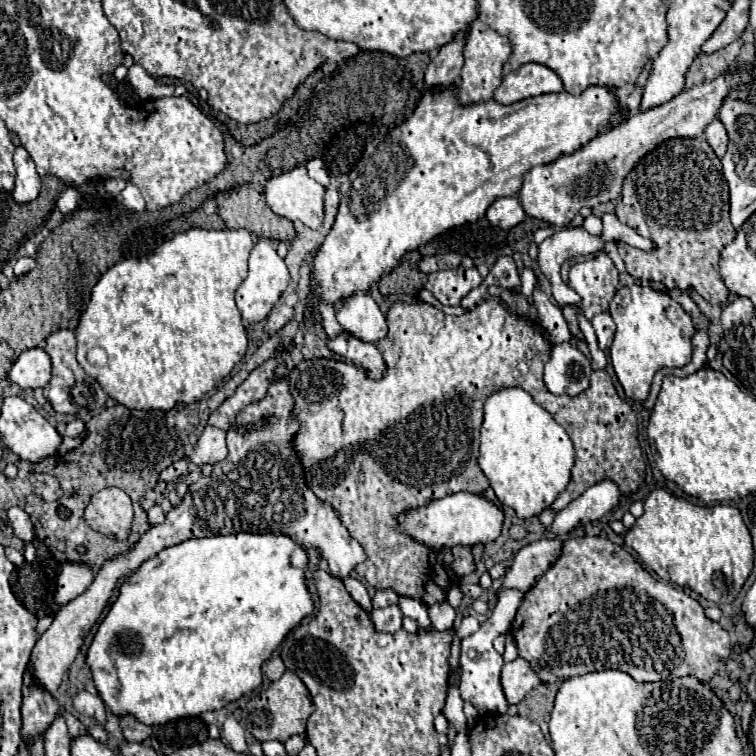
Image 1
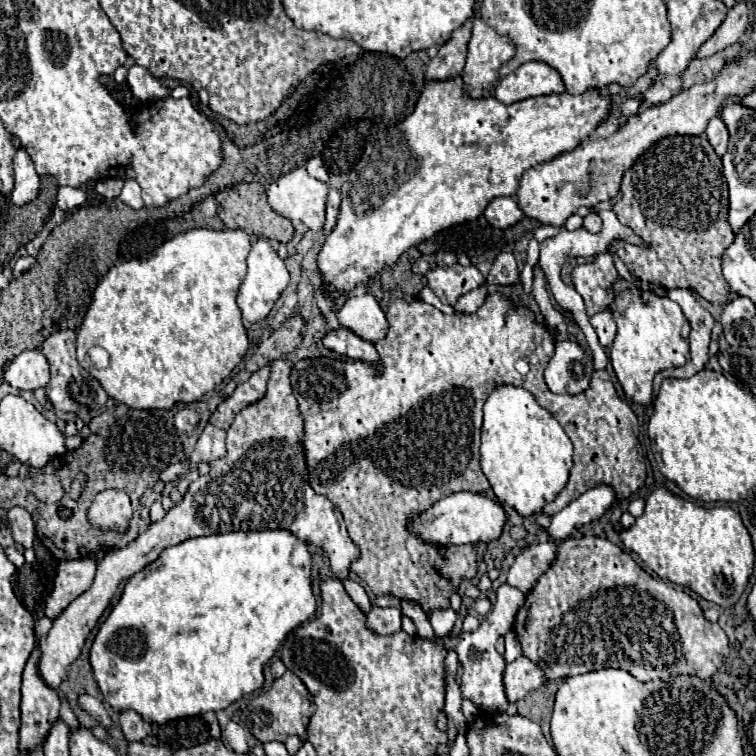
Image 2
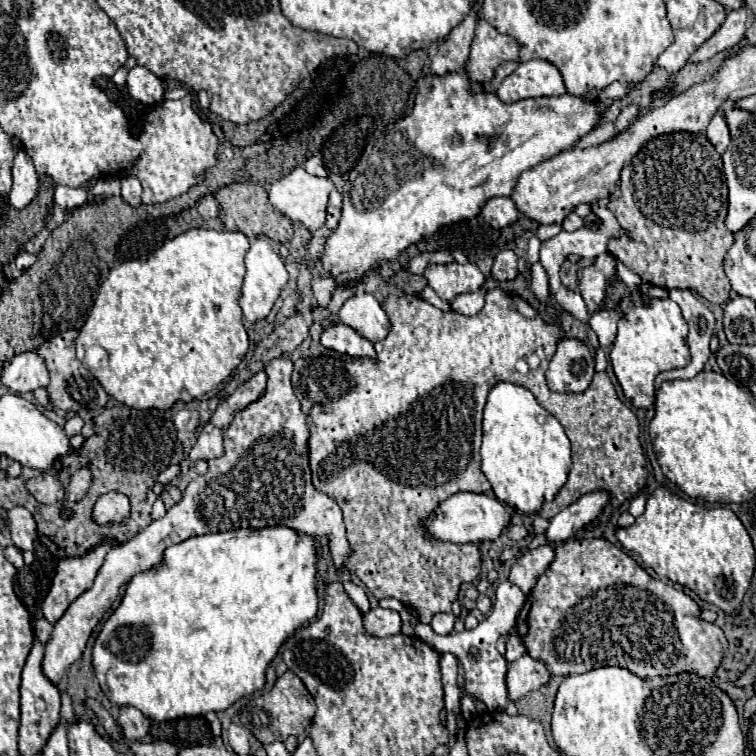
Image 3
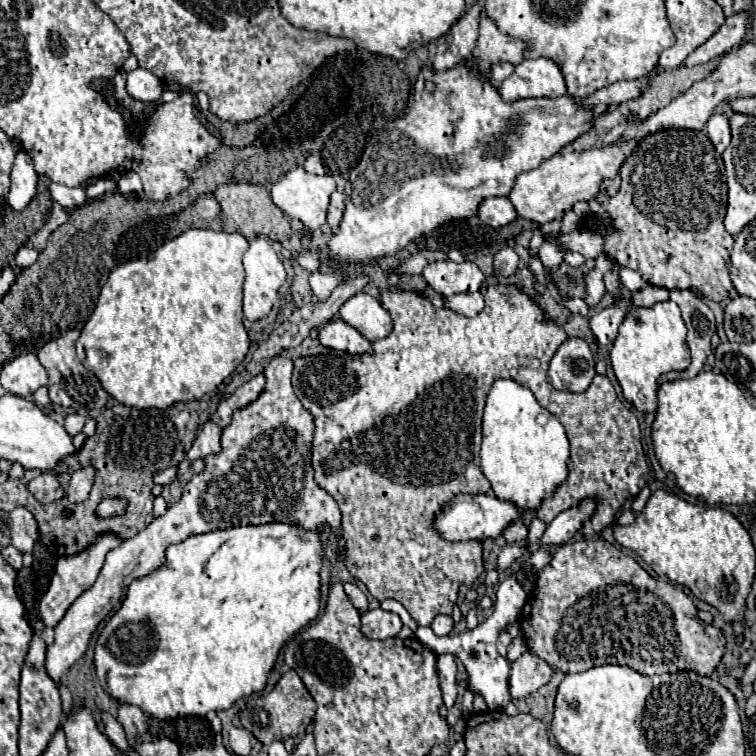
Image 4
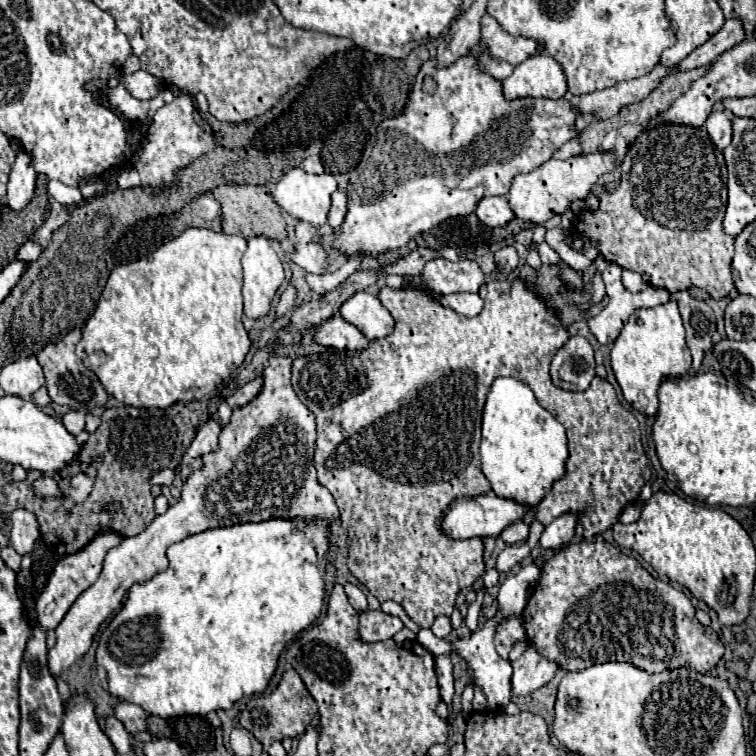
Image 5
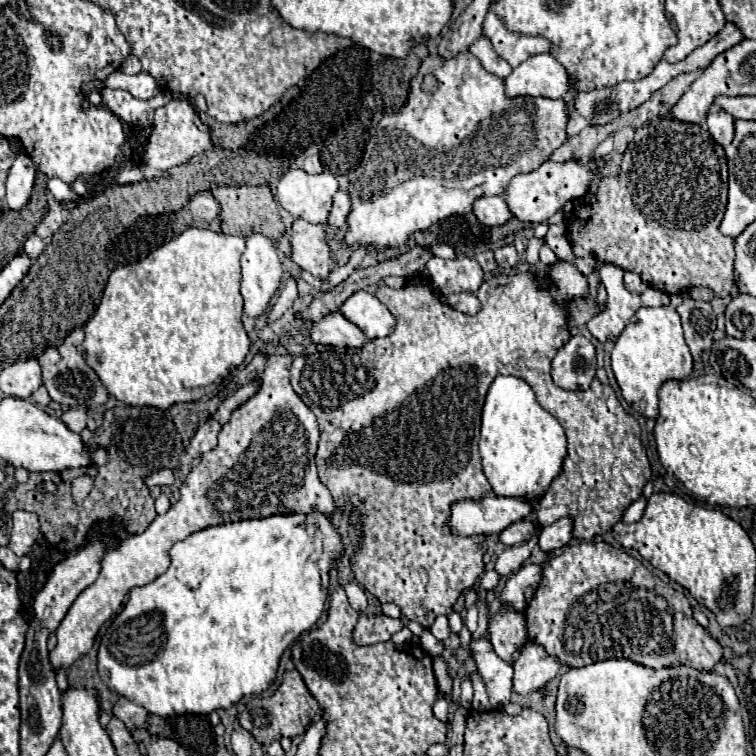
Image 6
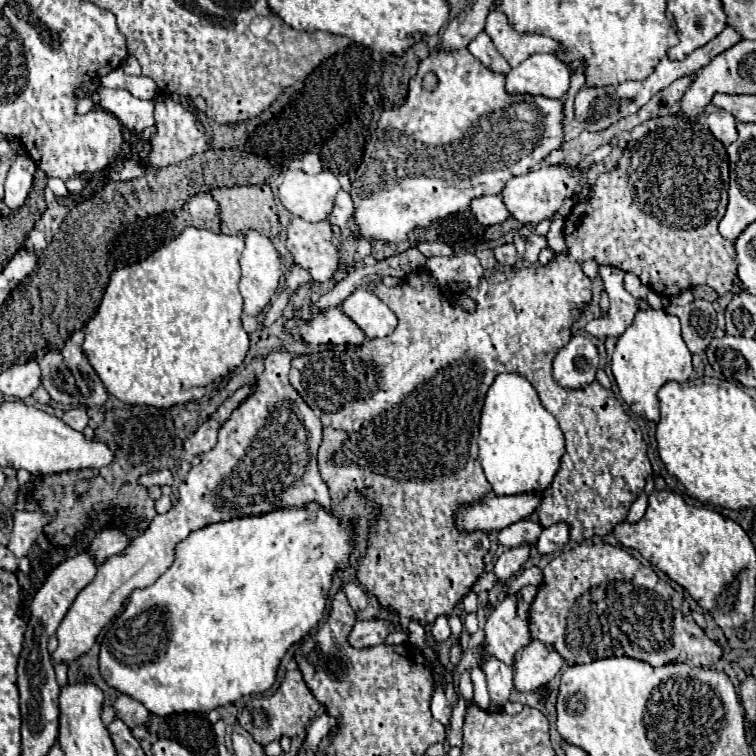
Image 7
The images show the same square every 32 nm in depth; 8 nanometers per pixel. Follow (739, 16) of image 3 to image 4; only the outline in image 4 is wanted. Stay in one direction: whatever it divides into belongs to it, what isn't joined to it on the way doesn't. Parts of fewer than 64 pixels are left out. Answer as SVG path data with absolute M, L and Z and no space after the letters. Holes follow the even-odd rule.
M738 12L738 14L728 16L724 26L710 40L706 40L700 48L696 48L696 52L692 52L684 64L686 66L704 64L724 52L730 52L734 46L742 44L742 40L746 36L746 26L748 26L746 12Z

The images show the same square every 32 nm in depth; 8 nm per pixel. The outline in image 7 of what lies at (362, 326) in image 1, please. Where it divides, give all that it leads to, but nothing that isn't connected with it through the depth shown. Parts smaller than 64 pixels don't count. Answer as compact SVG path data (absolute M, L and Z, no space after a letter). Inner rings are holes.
M358 288L342 304L342 312L360 326L366 338L384 338L394 332L398 320L394 312L372 292Z

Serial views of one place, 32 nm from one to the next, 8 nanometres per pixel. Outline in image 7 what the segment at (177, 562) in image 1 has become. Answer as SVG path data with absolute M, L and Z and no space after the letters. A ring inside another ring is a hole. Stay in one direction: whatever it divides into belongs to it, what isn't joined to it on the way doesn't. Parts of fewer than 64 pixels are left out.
M310 504L306 510L280 508L264 516L248 516L248 518L208 524L192 532L186 540L182 540L174 548L174 564L154 584L142 590L134 590L128 598L124 612L108 628L100 646L100 674L104 682L114 690L118 690L120 694L132 696L134 700L142 702L148 712L158 716L170 716L170 714L182 714L182 712L210 712L212 708L220 708L236 702L240 696L266 692L276 680L276 670L280 666L284 652L292 644L296 644L302 636L306 636L312 628L316 628L316 624L320 622L326 608L324 600L328 598L330 584L332 584L332 572L344 568L344 562L348 560L348 552L350 552L350 532L330 512L318 508L318 504Z

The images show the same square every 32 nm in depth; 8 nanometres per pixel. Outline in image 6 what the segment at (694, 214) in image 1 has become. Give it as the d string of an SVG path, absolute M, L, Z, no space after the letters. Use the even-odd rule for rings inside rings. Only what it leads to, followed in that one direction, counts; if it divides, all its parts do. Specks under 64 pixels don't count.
M670 118L656 120L656 122L650 122L650 124L636 130L634 140L628 144L628 150L624 152L620 176L602 178L602 182L598 186L598 194L596 194L598 200L594 204L584 204L584 206L574 208L574 216L570 218L570 224L568 224L568 240L572 244L572 250L578 256L588 256L590 252L594 252L598 260L612 262L612 264L620 266L622 270L636 272L636 274L642 276L642 282L646 282L648 286L658 288L662 292L668 292L670 296L678 294L678 292L684 292L692 286L704 286L704 288L710 288L716 298L722 298L722 296L728 296L732 286L734 286L734 240L724 236L718 228L722 218L724 218L724 210L726 210L726 192L728 192L726 156L724 156L724 150L712 140L708 130L704 126L686 124L686 122L678 122L678 120L670 120Z

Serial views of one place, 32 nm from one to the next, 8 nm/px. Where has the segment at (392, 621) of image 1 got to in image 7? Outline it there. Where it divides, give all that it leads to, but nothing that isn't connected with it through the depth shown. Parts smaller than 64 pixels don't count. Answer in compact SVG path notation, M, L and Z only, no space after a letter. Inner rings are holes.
M380 618L358 620L356 626L352 628L352 634L350 634L348 640L356 648L376 646L376 644L384 642L386 636L392 634L394 630L398 630L398 624L396 622L388 622L388 620L380 620Z

